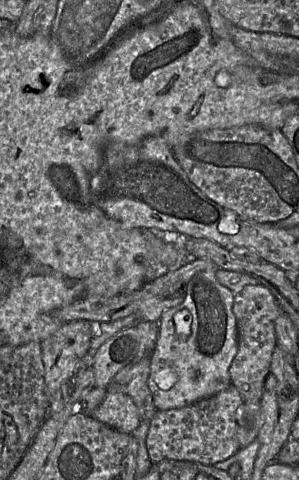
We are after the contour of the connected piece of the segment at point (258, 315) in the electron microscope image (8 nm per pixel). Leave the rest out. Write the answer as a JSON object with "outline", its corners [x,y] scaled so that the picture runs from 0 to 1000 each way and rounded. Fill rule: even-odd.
{"outline":[[[876,592],[826,594],[783,613],[779,652],[789,663],[796,731],[769,763],[776,800],[816,835],[870,840],[886,790],[903,773],[910,738],[926,721],[920,667],[946,650],[913,613]]]}

